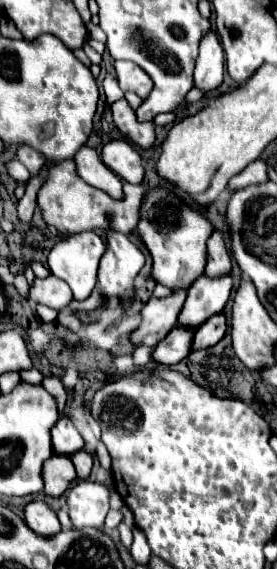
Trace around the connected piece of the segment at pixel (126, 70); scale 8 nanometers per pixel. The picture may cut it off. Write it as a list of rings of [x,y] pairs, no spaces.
[[[117,60],[115,70],[117,70],[117,80],[119,80],[119,86],[123,92],[135,92],[143,100],[145,100],[145,96],[151,94],[153,80],[137,64]]]

